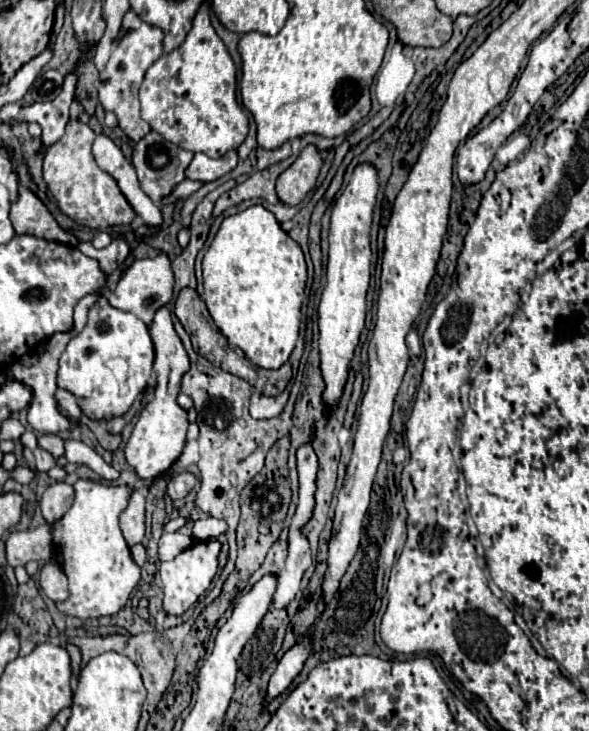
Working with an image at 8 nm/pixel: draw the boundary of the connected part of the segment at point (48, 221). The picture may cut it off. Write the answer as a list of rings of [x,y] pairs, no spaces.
[[[20,186],[18,200],[12,204],[10,220],[14,224],[16,234],[30,234],[36,238],[54,240],[54,242],[68,244],[68,246],[78,246],[76,236],[70,232],[64,232],[56,224],[48,208],[38,200],[38,196],[22,186]]]

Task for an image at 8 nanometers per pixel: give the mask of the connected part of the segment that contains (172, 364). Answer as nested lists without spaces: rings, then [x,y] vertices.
[[[160,308],[154,316],[152,328],[152,342],[154,342],[155,359],[154,370],[157,374],[156,392],[154,400],[144,406],[140,412],[134,430],[126,442],[124,456],[132,468],[136,468],[138,476],[150,485],[156,476],[170,470],[170,466],[180,458],[184,444],[186,444],[186,432],[188,432],[188,412],[176,402],[176,396],[180,392],[181,378],[190,369],[190,361],[174,326],[168,308]]]

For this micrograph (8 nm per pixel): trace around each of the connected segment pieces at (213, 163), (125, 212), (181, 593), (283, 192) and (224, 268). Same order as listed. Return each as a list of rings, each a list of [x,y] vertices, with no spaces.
[[[230,150],[222,158],[208,158],[206,154],[194,154],[194,160],[190,162],[186,170],[186,178],[200,180],[200,182],[212,182],[230,170],[234,170],[238,164],[238,152]]]
[[[70,118],[64,136],[52,144],[44,156],[44,182],[56,198],[60,210],[74,222],[94,230],[106,230],[120,224],[128,226],[136,214],[126,196],[120,192],[116,180],[96,164],[90,152],[94,136],[96,134],[88,124],[78,118]]]
[[[196,540],[184,552],[180,552],[174,560],[161,562],[160,578],[164,590],[164,610],[172,616],[182,616],[210,586],[216,570],[218,570],[218,554],[222,544],[214,540]]]
[[[306,146],[294,164],[278,176],[276,192],[280,202],[296,206],[316,184],[316,178],[322,168],[322,158],[316,146]]]
[[[256,204],[222,220],[218,234],[214,236],[202,260],[202,272],[202,300],[206,302],[218,330],[228,338],[230,344],[238,346],[246,354],[246,358],[250,358],[258,368],[280,368],[290,358],[300,330],[300,306],[306,288],[306,260],[300,244],[280,228],[276,216],[270,210]]]

